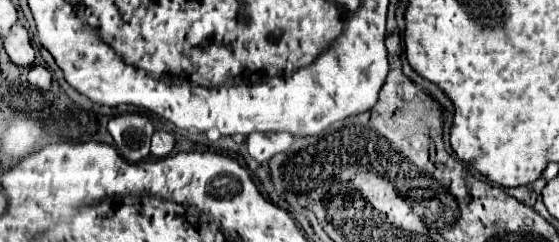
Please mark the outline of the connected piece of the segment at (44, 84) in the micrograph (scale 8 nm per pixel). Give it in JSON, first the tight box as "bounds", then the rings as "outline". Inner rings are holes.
{"bounds":[28,66,52,90],"outline":[[[32,66],[28,72],[28,82],[38,86],[40,90],[50,90],[52,86],[52,74],[42,66]]]}

